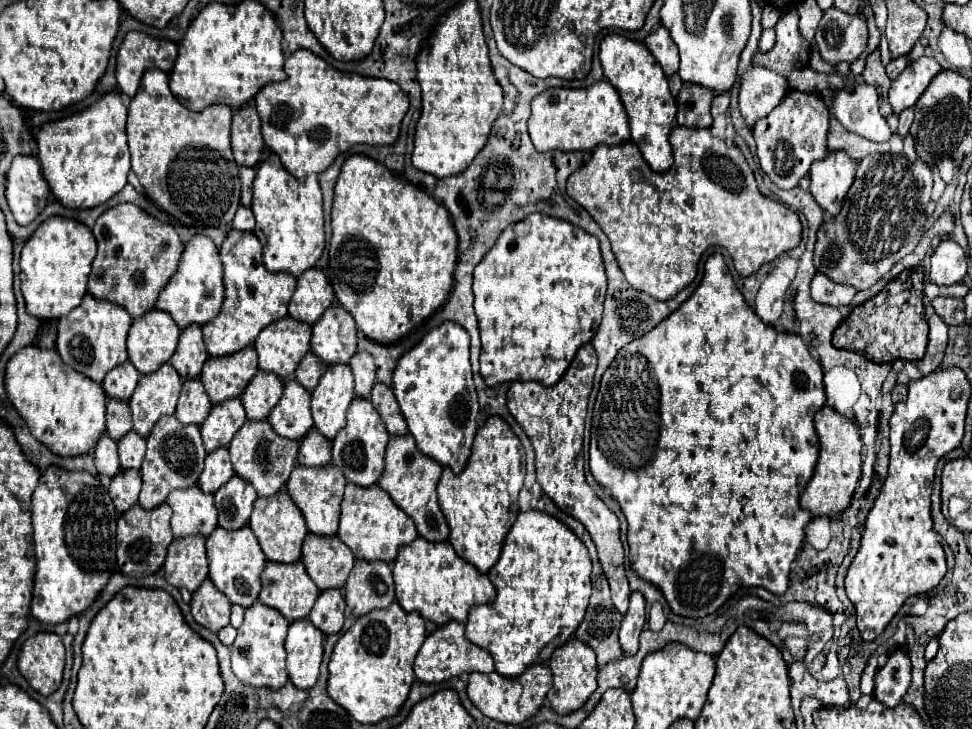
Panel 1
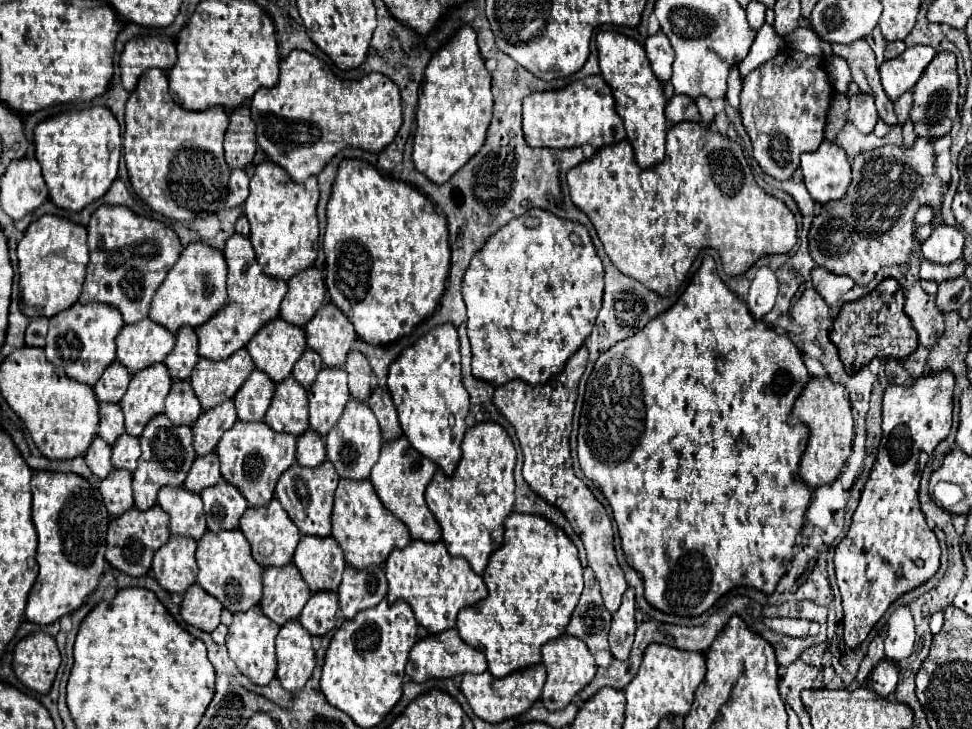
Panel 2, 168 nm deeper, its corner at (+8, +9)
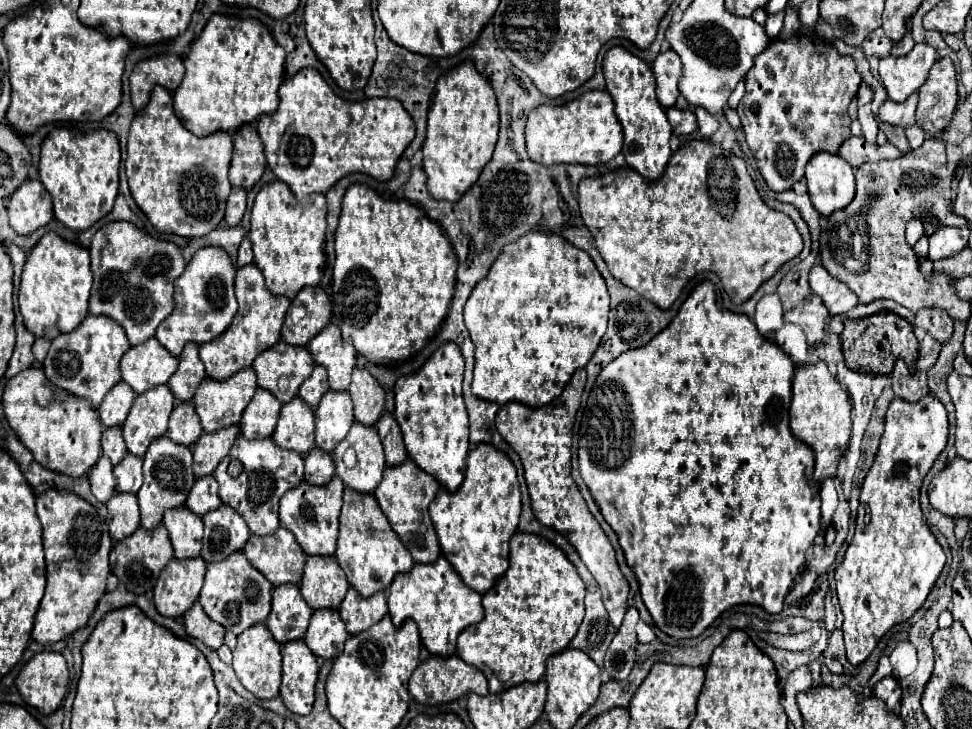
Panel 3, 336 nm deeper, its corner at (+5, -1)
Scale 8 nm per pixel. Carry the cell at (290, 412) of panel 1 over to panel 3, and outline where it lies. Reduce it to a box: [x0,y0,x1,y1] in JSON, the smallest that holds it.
[272,397,314,455]

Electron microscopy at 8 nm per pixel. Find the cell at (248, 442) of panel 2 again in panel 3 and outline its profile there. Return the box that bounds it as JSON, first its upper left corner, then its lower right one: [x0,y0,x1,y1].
[214,435,304,537]

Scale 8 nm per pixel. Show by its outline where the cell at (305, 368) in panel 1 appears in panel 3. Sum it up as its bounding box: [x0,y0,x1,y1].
[300,365,330,409]

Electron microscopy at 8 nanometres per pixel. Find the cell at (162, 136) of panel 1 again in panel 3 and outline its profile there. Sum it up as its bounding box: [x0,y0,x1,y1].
[126,85,232,237]

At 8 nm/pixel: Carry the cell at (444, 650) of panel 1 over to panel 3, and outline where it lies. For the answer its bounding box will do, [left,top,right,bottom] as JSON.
[410,655,488,705]

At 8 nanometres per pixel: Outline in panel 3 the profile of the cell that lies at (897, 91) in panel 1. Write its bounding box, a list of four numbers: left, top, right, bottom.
[880,43,938,101]

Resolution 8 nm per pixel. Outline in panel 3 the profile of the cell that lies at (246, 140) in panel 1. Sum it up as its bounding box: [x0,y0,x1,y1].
[230,125,266,189]

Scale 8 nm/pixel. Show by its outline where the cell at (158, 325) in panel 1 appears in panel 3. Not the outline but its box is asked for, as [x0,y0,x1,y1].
[122,339,178,395]

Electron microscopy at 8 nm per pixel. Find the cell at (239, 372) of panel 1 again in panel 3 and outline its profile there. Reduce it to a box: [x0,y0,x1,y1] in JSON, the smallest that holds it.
[194,367,258,433]

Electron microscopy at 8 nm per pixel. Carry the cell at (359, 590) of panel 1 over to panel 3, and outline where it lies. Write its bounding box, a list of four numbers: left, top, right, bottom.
[338,589,388,635]

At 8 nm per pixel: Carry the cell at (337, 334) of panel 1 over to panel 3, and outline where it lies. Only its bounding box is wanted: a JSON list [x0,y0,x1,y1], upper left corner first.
[308,323,356,391]

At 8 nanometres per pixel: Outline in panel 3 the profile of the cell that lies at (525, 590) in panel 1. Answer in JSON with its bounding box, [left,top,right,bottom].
[456,533,584,693]

